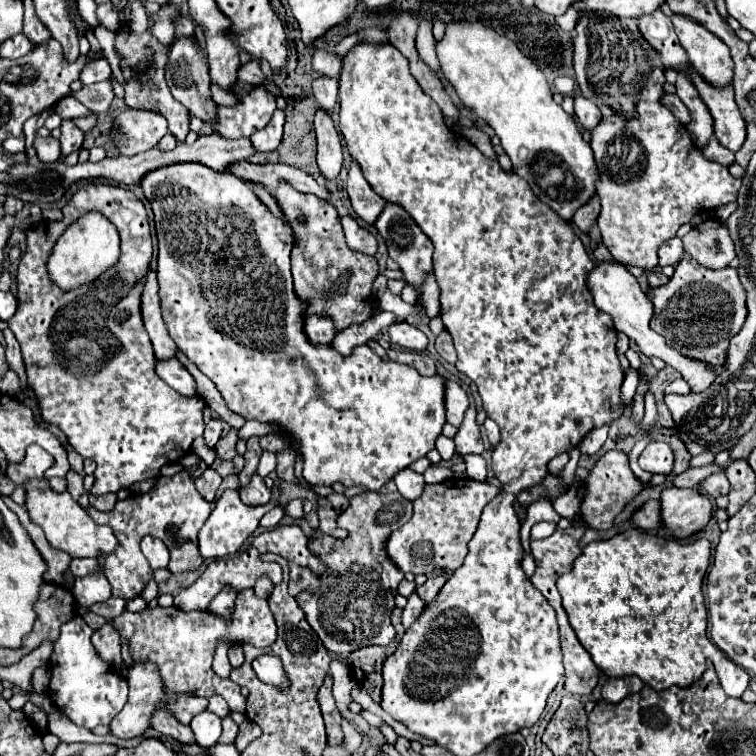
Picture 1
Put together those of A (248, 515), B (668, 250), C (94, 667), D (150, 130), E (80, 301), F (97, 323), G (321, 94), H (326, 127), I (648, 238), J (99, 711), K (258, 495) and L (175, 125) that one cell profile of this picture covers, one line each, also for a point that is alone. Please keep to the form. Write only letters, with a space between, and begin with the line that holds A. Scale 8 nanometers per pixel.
A
B
C J
D
E F
G
H
I
K
L

